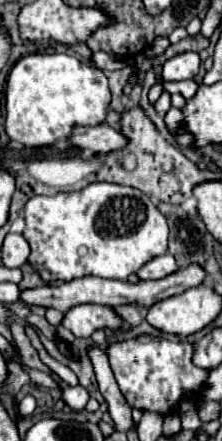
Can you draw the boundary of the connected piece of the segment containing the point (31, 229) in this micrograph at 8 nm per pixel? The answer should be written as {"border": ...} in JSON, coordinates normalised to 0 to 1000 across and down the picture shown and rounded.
{"border":[[[414,415],[360,433],[261,438],[234,447],[153,442],[108,465],[108,492],[117,519],[99,533],[144,565],[126,592],[207,642],[306,642],[324,633],[360,633],[387,624],[568,637],[640,601],[748,574],[757,565],[757,506],[739,488],[712,478],[712,469],[685,460],[667,442],[604,424],[559,424],[523,415]]]}

